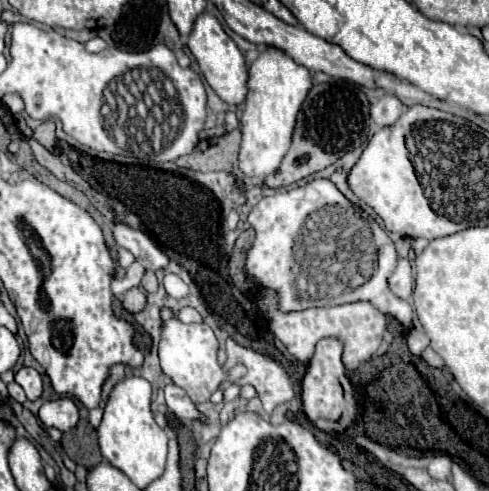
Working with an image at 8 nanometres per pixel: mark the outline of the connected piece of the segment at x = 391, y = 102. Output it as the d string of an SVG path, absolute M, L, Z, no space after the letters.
M386 94L378 102L372 104L370 116L372 116L374 124L382 128L382 126L390 126L402 114L402 108L404 108L404 104L394 94Z

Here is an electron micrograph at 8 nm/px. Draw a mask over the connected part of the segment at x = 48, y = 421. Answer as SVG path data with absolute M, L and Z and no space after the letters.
M60 398L52 402L44 402L44 406L38 412L40 422L50 428L58 428L60 432L68 432L78 422L78 408L70 398Z

